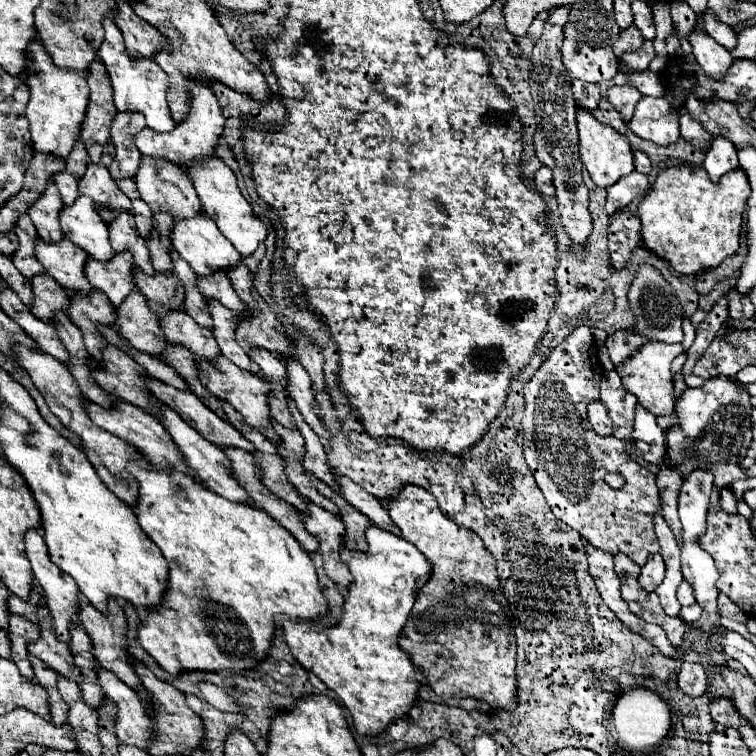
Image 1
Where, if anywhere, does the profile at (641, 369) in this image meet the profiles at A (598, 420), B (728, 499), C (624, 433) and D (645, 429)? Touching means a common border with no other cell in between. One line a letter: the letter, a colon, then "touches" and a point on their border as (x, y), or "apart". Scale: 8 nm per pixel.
A: apart
B: apart
C: touches (624, 387)
D: touches (647, 409)

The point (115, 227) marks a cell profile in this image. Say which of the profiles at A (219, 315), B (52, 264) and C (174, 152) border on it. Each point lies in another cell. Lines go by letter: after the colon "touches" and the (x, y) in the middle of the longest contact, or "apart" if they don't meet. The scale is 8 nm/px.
A: apart
B: apart
C: apart

